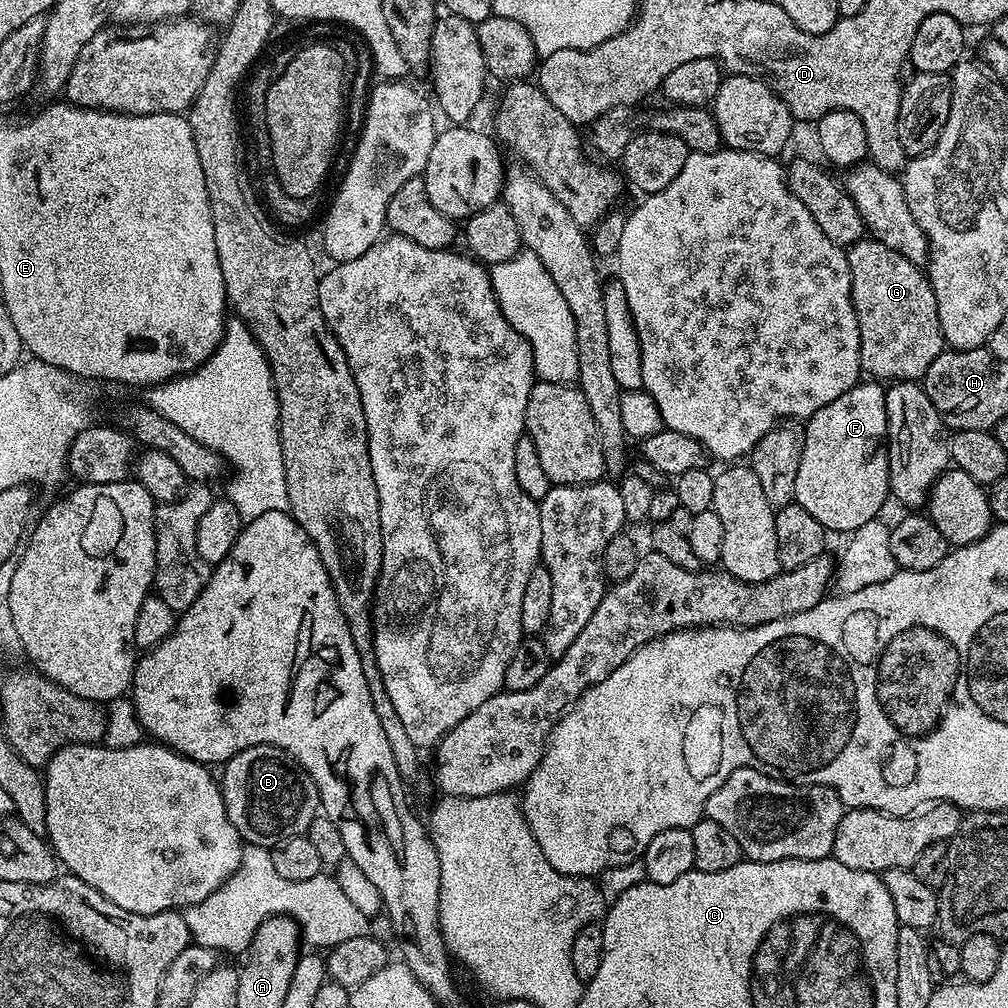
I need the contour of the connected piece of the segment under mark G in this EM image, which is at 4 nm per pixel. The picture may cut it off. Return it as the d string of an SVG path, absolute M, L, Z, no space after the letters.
M871 238L860 239L847 249L847 253L852 279L852 305L858 318L861 369L880 382L923 381L930 362L934 362L934 358L938 358L938 354L946 348L942 326L938 322L938 302L927 275L921 265L902 258L898 250L890 250L890 246L882 246L882 242Z

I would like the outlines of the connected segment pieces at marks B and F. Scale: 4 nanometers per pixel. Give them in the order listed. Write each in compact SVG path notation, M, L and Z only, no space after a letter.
M250 746L227 760L222 771L224 780L222 776L219 786L224 793L226 814L245 845L256 845L271 850L284 840L307 833L310 822L318 814L320 795L314 782L291 756L274 746Z
M861 382L854 385L850 390L846 390L846 394L842 394L842 398L834 398L834 402L830 402L826 406L822 406L809 416L804 424L804 445L802 446L802 462L798 462L798 478L794 478L794 497L795 503L802 506L802 510L808 511L814 518L818 518L825 530L829 533L844 532L843 534L851 534L854 530L858 530L858 526L866 526L866 522L877 519L881 515L880 511L884 508L884 499L887 501L890 496L888 486L888 415L886 414L886 391L885 385L880 382Z

